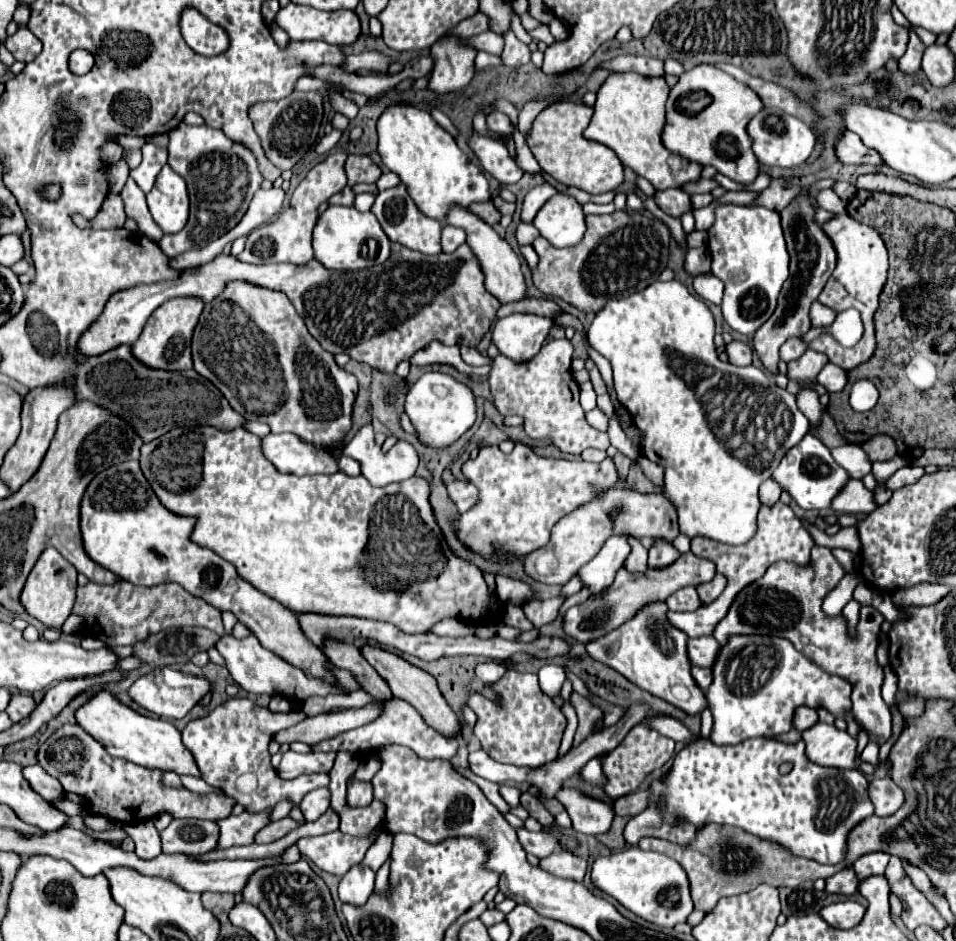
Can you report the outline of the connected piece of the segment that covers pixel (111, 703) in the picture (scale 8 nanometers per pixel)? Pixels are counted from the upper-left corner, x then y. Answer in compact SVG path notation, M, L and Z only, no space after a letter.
M101 689L91 701L79 707L75 711L75 719L89 735L93 735L93 739L103 743L107 753L111 753L113 757L127 759L151 769L159 767L161 771L175 771L177 775L187 773L187 775L199 777L195 759L191 751L181 743L181 733L175 729L175 725L171 725L169 721L145 717L133 711L131 707L123 705L117 697L113 697L113 693L107 689Z

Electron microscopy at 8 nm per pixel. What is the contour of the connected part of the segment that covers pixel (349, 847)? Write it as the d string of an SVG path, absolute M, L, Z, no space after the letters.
M375 829L367 837L343 835L341 831L333 831L321 837L305 837L297 841L297 847L303 857L311 859L319 869L343 877L351 865L361 863L367 849L376 841Z

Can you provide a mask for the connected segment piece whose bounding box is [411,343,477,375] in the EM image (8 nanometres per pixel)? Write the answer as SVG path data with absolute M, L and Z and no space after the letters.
M431 343L429 347L425 347L423 351L417 351L413 357L411 357L411 365L421 365L421 367L427 367L427 365L451 365L455 367L459 373L465 373L465 375L477 375L477 369L475 367L469 367L461 355L459 355L459 347L447 347L443 343Z

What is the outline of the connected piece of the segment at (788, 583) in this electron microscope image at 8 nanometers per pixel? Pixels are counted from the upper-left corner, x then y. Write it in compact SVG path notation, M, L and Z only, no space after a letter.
M815 545L811 549L809 565L801 567L797 563L779 561L773 563L767 573L745 587L731 605L725 619L713 631L713 637L723 643L727 635L779 635L789 639L797 651L803 651L811 661L823 667L829 673L851 679L853 685L853 715L855 719L873 735L879 735L883 741L891 737L891 711L881 697L883 669L877 663L877 635L879 627L885 621L875 607L861 607L861 617L857 625L857 639L851 639L843 617L827 617L821 611L823 597L841 581L845 569L825 547Z

